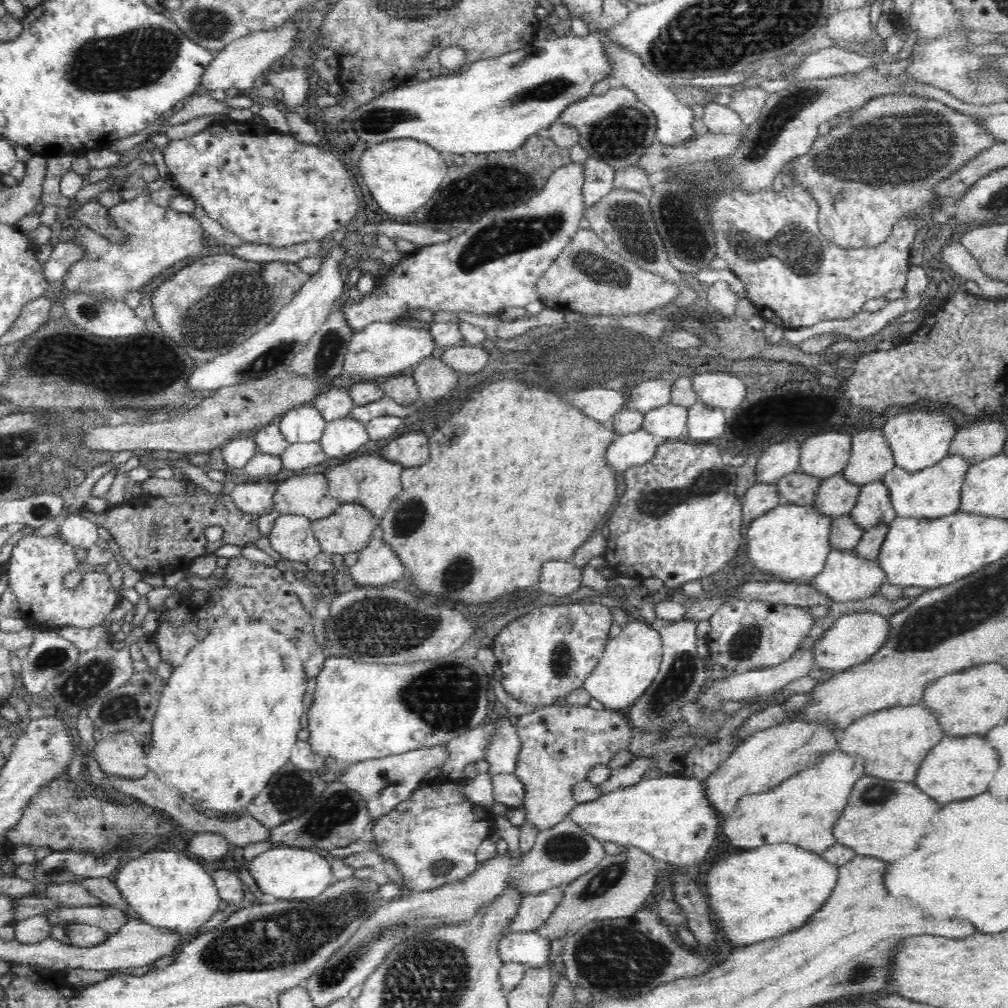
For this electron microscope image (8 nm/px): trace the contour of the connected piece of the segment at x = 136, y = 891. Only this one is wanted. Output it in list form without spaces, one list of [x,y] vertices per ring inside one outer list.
[[[173,848],[168,852],[148,851],[128,861],[114,882],[138,919],[180,935],[198,931],[219,910],[221,901],[212,875],[208,875],[198,861],[177,853]]]

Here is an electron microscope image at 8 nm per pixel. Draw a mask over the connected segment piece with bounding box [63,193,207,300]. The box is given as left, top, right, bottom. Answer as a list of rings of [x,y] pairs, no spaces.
[[[140,193],[133,200],[118,202],[109,208],[109,214],[111,223],[124,231],[128,239],[124,243],[112,243],[86,224],[81,225],[72,241],[83,246],[84,256],[74,261],[63,276],[63,284],[72,294],[88,292],[106,295],[108,299],[125,300],[126,294],[140,292],[144,284],[148,284],[166,268],[185,257],[199,257],[204,250],[204,238],[207,235],[200,221],[190,213],[158,205],[150,199],[149,194]]]

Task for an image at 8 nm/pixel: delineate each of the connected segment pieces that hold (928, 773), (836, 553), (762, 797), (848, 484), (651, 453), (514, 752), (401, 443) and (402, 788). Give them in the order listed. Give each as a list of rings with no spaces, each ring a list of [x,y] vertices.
[[[944,734],[944,738],[922,760],[914,784],[923,794],[938,802],[939,806],[944,806],[986,792],[996,770],[998,760],[994,760],[994,752],[986,748],[984,736],[970,734],[964,737],[948,737]]]
[[[834,549],[829,552],[826,566],[820,575],[816,575],[809,584],[818,592],[826,595],[831,602],[840,603],[846,601],[862,600],[863,598],[879,594],[880,585],[888,582],[881,562],[868,560],[858,555],[854,549]]]
[[[836,748],[816,766],[792,775],[773,789],[742,796],[730,816],[721,821],[720,832],[728,838],[730,846],[738,846],[740,850],[788,843],[821,855],[835,843],[834,824],[846,808],[854,784],[863,775],[863,759],[842,754]]]
[[[841,473],[823,479],[813,501],[814,507],[833,519],[849,514],[861,495],[861,486],[846,479]]]
[[[644,428],[618,435],[606,452],[606,462],[618,471],[650,463],[657,455],[661,441]]]
[[[502,717],[496,725],[496,732],[492,734],[492,740],[488,742],[486,756],[490,775],[514,774],[516,764],[518,764],[518,754],[520,754],[520,737],[516,727],[510,723],[508,718]]]
[[[407,431],[380,450],[386,461],[402,464],[405,468],[422,466],[430,457],[429,438],[424,432]]]
[[[440,743],[433,747],[417,748],[402,755],[384,756],[347,765],[347,769],[344,769],[334,781],[356,791],[365,800],[366,811],[370,814],[373,824],[377,818],[388,814],[397,804],[404,802],[421,784],[424,776],[434,768],[442,768],[446,760],[448,760],[446,743]]]

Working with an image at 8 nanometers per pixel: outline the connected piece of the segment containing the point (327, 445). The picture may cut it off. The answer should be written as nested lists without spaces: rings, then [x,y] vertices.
[[[348,416],[327,423],[319,444],[328,458],[344,457],[370,441],[364,423]]]

